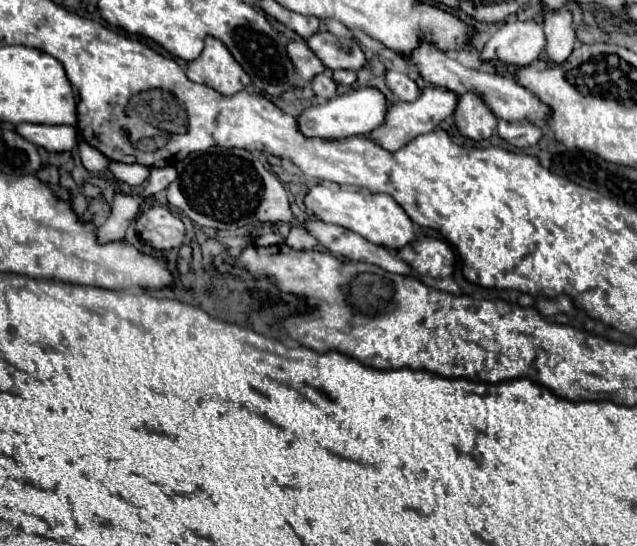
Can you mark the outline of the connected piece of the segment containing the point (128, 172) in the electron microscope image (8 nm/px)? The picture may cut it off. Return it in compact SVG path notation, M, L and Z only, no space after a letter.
M110 161L109 169L119 181L125 181L129 185L141 185L149 177L149 167L141 167L137 163L127 165L127 163Z

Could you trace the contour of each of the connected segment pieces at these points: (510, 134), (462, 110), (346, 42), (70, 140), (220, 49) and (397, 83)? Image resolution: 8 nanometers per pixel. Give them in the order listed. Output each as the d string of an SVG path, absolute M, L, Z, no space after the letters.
M499 123L497 131L499 137L519 149L537 145L541 139L541 127L535 123Z
M471 91L461 95L457 103L455 119L457 119L459 133L475 141L489 139L497 127L497 117L483 103L483 99Z
M319 31L311 35L305 43L327 69L357 71L365 65L365 55L353 39L335 37L329 31Z
M21 123L17 125L17 133L25 135L25 139L47 151L71 151L77 145L75 127L71 125Z
M207 37L201 55L187 63L187 77L193 83L209 85L223 95L235 95L241 87L251 83L249 75L235 61L225 43L215 37Z
M387 71L385 83L391 89L391 93L401 101L413 101L419 95L419 87L413 79L409 79L405 73L399 71Z

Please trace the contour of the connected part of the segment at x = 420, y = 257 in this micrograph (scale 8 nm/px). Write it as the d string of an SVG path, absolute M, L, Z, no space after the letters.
M423 237L415 239L409 245L397 249L397 255L411 265L417 275L429 277L449 277L453 273L455 255L445 241Z

